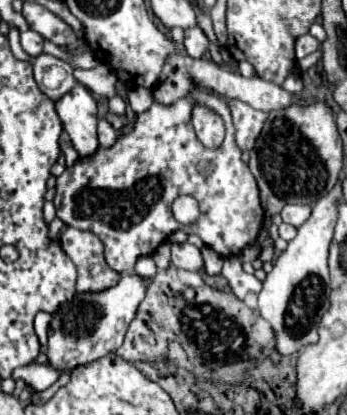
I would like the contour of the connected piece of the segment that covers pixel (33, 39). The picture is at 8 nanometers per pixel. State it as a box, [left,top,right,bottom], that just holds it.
[21,31,43,59]

